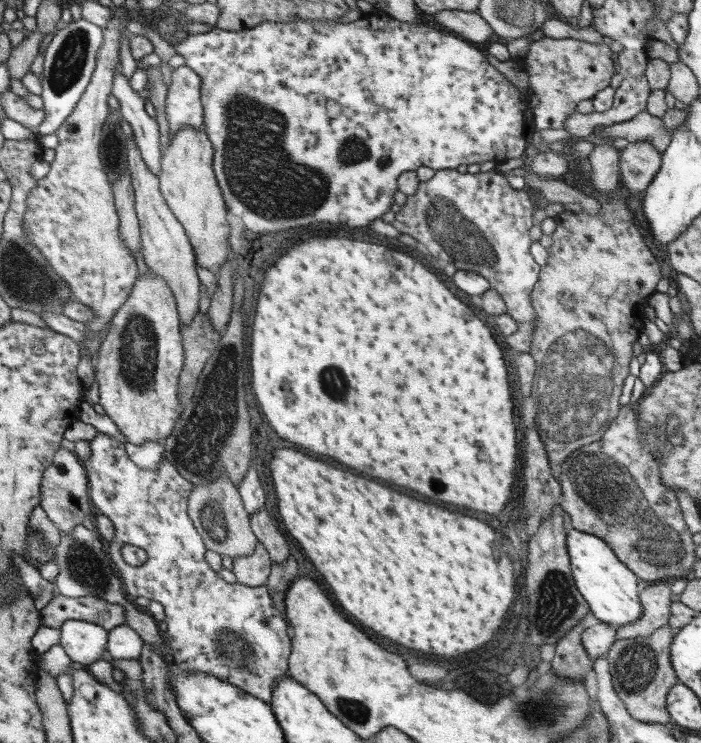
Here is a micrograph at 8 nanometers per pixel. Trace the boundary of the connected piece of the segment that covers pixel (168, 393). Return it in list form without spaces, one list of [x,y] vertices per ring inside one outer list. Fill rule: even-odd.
[[[151,268],[135,280],[126,302],[112,318],[110,331],[99,346],[96,378],[99,403],[104,413],[118,426],[128,442],[140,446],[148,441],[163,442],[174,431],[174,425],[182,411],[178,410],[179,374],[182,372],[185,354],[184,339],[177,304],[167,282]]]

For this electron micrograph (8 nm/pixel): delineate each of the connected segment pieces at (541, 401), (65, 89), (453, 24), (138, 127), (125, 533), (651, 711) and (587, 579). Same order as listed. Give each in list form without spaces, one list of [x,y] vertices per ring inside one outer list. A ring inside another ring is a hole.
[[[621,189],[607,197],[598,215],[569,211],[556,214],[557,227],[551,234],[548,259],[531,292],[536,318],[529,353],[537,362],[537,372],[532,396],[524,398],[522,420],[526,428],[536,422],[556,479],[560,477],[565,458],[574,450],[600,440],[607,426],[618,416],[618,398],[630,378],[628,365],[633,356],[632,346],[643,332],[643,324],[648,320],[645,306],[662,278],[654,254],[632,222],[627,195]]]
[[[80,19],[77,21],[70,21],[62,26],[62,29],[57,30],[53,36],[52,41],[48,45],[44,55],[44,71],[42,74],[42,93],[41,99],[44,101],[45,119],[42,124],[37,127],[40,136],[45,134],[52,134],[57,132],[58,127],[70,116],[70,113],[75,109],[77,102],[80,100],[82,94],[86,90],[88,83],[91,81],[92,74],[94,73],[97,63],[97,54],[101,49],[103,41],[103,28],[86,21],[86,19]]]
[[[441,10],[433,16],[434,20],[438,24],[442,24],[444,28],[448,28],[451,34],[455,34],[472,44],[486,42],[495,33],[477,11]]]
[[[119,62],[114,69],[114,82],[111,90],[120,102],[121,115],[129,122],[134,139],[136,139],[143,161],[150,172],[159,175],[163,150],[160,144],[160,133],[156,119],[150,117],[144,109],[145,99],[134,91],[126,76],[122,74],[122,66]]]
[[[99,431],[90,441],[90,446],[90,459],[82,462],[87,472],[88,498],[102,515],[113,522],[115,537],[110,540],[110,560],[121,577],[124,591],[132,598],[142,596],[163,605],[166,636],[170,644],[169,661],[188,672],[205,672],[216,676],[270,705],[277,678],[287,676],[289,672],[291,631],[276,608],[267,586],[251,587],[238,582],[230,584],[208,565],[204,557],[206,545],[187,511],[187,502],[194,486],[165,457],[162,457],[163,462],[157,470],[140,468],[128,457],[124,443]],[[125,544],[137,546],[146,552],[145,565],[131,566],[124,562],[120,551]]]
[[[670,624],[657,628],[650,636],[617,640],[607,652],[613,688],[628,712],[640,722],[671,725],[667,709],[670,689],[680,682],[671,663],[670,645],[677,630]]]
[[[580,530],[567,531],[566,550],[576,588],[589,604],[588,608],[598,620],[620,628],[623,624],[636,622],[643,606],[639,597],[643,583],[599,536]]]

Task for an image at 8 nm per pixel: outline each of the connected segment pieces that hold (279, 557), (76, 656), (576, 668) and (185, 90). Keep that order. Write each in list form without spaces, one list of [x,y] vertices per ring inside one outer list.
[[[265,506],[250,515],[249,523],[258,542],[266,547],[271,563],[282,564],[282,562],[286,562],[290,556],[290,548],[284,534],[278,528],[278,522],[268,514]]]
[[[76,619],[65,620],[60,629],[60,643],[72,661],[85,666],[101,659],[102,652],[107,648],[108,630],[98,624]]]
[[[576,623],[555,644],[555,657],[551,661],[555,674],[573,680],[585,680],[588,670],[593,668],[593,661],[581,641],[584,629],[583,623]]]
[[[186,65],[173,70],[171,85],[167,89],[165,113],[169,122],[171,138],[182,127],[204,126],[201,101],[202,79]]]

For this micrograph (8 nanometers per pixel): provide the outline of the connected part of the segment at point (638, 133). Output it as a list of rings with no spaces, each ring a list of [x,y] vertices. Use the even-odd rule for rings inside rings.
[[[647,110],[630,120],[605,126],[601,133],[594,133],[595,141],[624,138],[628,142],[649,141],[658,152],[664,152],[670,144],[672,129],[666,129],[660,117],[650,114]]]

